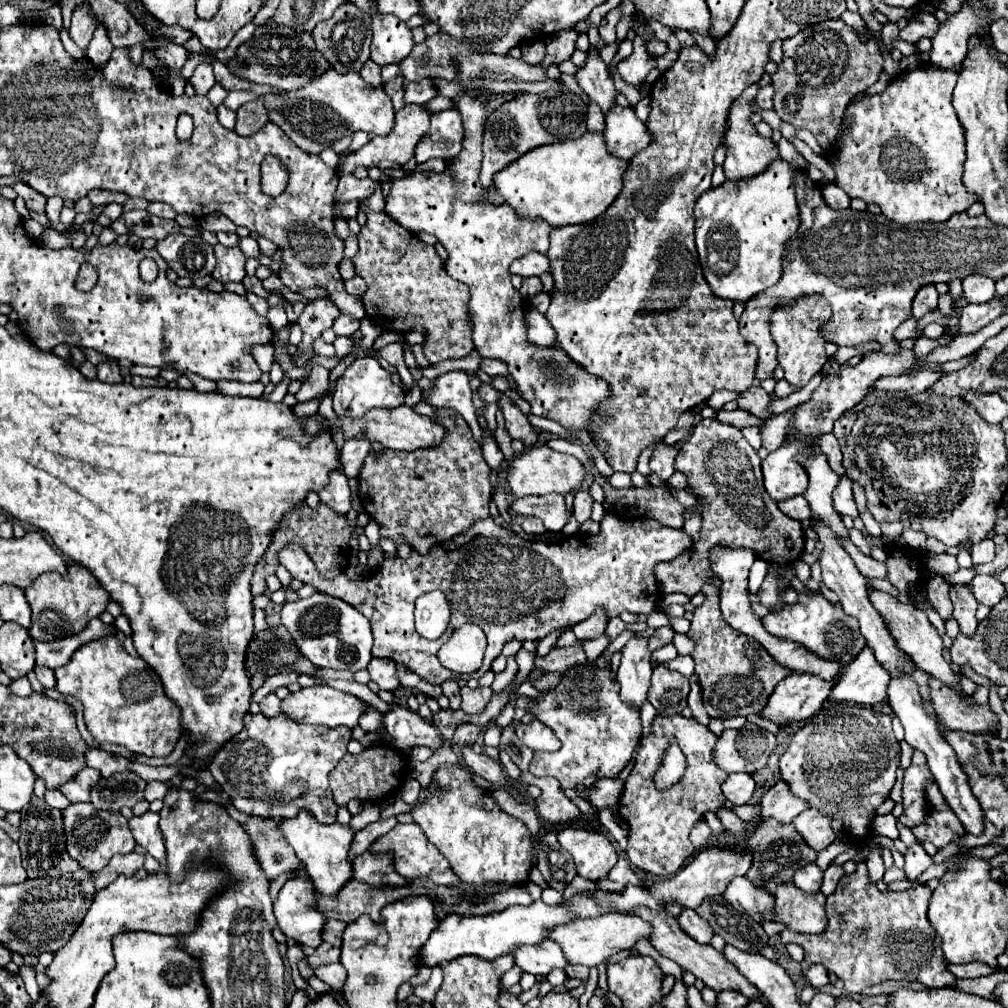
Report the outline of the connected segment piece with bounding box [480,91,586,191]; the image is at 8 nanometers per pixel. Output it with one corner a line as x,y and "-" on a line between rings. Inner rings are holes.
548,91
548,93
518,93
518,97
510,103
504,103
500,109
496,109
484,129
484,159
480,169
480,183
488,191
494,181
494,173
502,171
506,165
522,157
534,147
542,147
548,143
578,139
586,131
586,105
580,97
576,97
570,91

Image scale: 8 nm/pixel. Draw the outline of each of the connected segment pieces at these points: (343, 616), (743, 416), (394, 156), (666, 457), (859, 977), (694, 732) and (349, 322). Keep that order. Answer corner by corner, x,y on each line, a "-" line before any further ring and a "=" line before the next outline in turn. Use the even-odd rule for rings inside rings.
314,593
308,599
298,599
294,603
284,603
282,625
288,629
292,641
300,653
312,661
316,667
348,669
352,673
366,669
372,655
372,631
370,621
358,613
352,605
322,593
=
739,408
734,411
726,411
721,409
721,411
718,411
718,413
715,415
715,418
720,423
734,425
740,430
748,426
758,427
758,429
760,429
760,427
764,425
764,421
760,421
758,417
755,417
754,415
=
406,105
402,107
398,113
396,113
396,123
394,123
394,129
386,135
386,137
374,137
370,143
366,143
360,151
348,155
348,157
342,157
340,163
342,163
342,173
344,175
350,175
358,165
364,165
364,167
372,167
372,165
378,165
378,163
394,163
394,165
400,165
404,167
412,157
414,157
414,151
416,151
416,145
422,141
422,137
428,135
428,125
430,125
430,111
424,107
424,105
=
658,443
654,445
652,457
650,457
650,469
652,473
658,475
658,479
662,483
666,483
670,479
670,475
674,473
674,459
676,459
678,449
666,443
=
858,863
856,873
844,875
836,893
826,901
830,921
826,931
820,935
798,935
784,929
780,941
798,943
804,949
804,961
808,965
820,963
836,973
850,995
858,995
864,987
900,979
922,983
928,989
956,989
958,979
948,971
948,963
940,949
940,937
926,917
930,897
932,889
928,885
918,885
900,893
880,893
864,871
864,863
=
656,715
652,721
650,733
643,737
636,750
634,767
626,777
618,813
630,825
626,855
632,865
638,869
656,875
670,877
678,873
696,853
696,847
690,843
688,835
696,821
704,819
704,813
718,811
726,801
720,785
728,777
712,761
712,747
718,737
704,725
682,715
-
668,745
680,745
686,755
686,773
684,777
665,791
659,791
653,783
653,775
662,763
664,751
=
340,315
334,323
334,333
336,335
342,335
342,337
350,337
354,335
356,331
360,329
360,321
352,319
352,317
346,317
346,315

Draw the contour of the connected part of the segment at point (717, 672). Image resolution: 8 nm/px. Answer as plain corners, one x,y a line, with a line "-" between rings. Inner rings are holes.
704,585
702,593
706,595
706,601
702,603
702,607
694,611
694,619
686,635
694,641
694,651
690,653
690,657
694,659
696,673
700,677
704,707
710,717
718,719
736,717
736,715
746,717
750,713
760,713
760,709
766,707
774,687
784,677
788,677
790,671
778,665
758,641
752,641
752,637
748,635
736,633
724,621
720,613
718,587

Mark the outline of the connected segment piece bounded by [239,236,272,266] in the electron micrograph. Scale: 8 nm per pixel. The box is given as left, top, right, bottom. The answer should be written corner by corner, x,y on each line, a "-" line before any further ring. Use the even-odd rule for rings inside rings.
250,236
240,238
239,247
247,258
257,258
261,265
269,266
272,263
272,258
263,255
260,252
257,241

